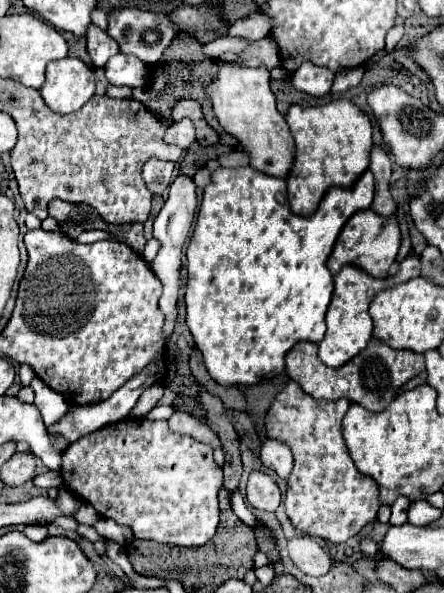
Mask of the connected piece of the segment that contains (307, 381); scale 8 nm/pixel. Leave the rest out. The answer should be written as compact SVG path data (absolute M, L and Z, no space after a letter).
M371 339L369 345L355 355L351 361L347 361L343 367L327 367L325 363L319 361L317 357L317 345L299 341L295 347L287 353L285 357L285 367L287 375L301 385L305 393L309 393L315 399L327 399L327 401L337 401L341 397L355 401L363 405L369 411L381 411L387 407L397 391L415 375L419 375L425 369L425 359L421 353L407 351L407 349L393 349L381 339Z

